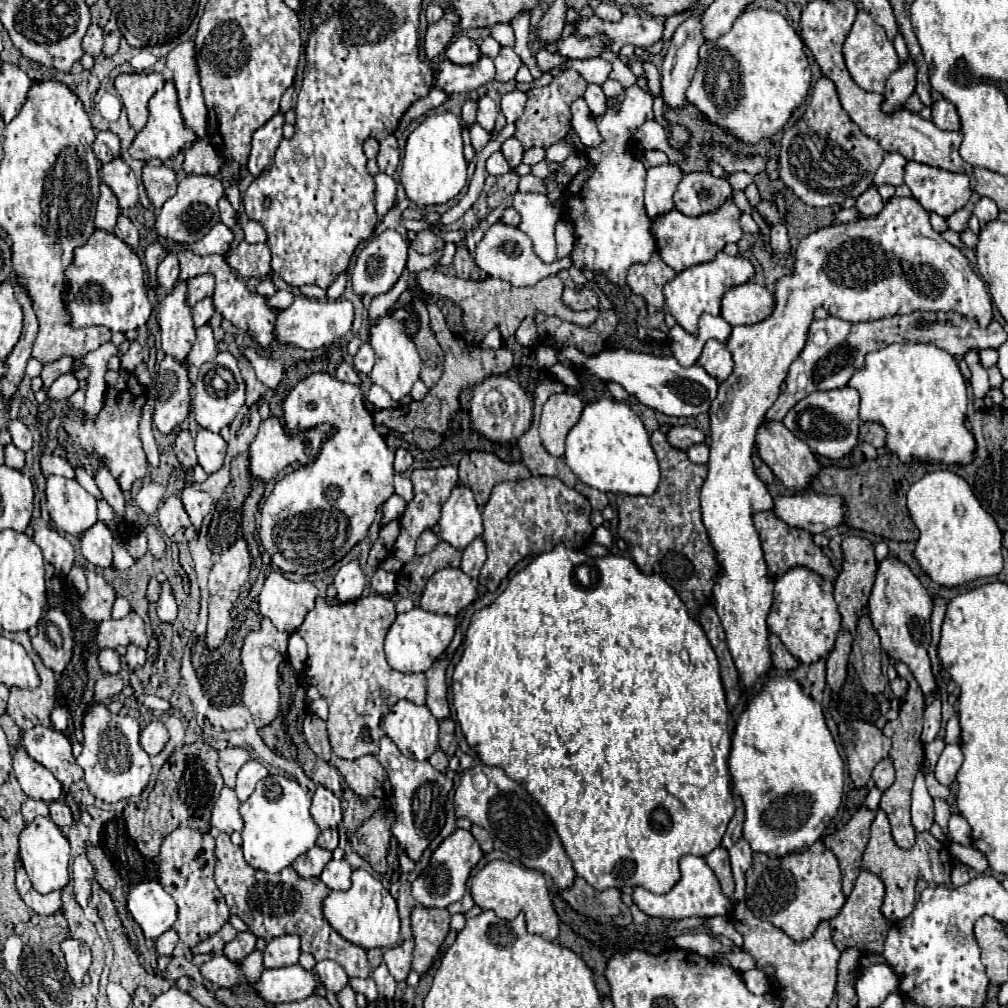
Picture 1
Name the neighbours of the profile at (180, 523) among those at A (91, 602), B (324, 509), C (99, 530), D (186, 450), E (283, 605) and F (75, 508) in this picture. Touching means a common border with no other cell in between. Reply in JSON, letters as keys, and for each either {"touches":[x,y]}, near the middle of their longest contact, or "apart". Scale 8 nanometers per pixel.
{"A":"apart","B":"apart","C":"apart","D":"apart","E":"apart","F":"apart"}

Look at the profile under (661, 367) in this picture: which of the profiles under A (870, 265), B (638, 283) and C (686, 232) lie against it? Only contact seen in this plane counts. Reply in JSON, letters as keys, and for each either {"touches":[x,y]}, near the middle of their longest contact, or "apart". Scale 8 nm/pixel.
{"A":{"touches":[715,397]},"B":"apart","C":"apart"}

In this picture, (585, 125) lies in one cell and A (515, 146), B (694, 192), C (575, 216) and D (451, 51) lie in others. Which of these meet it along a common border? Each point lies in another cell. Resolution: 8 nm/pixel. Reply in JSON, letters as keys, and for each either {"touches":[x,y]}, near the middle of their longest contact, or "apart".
{"A":"apart","B":"apart","C":{"touches":[595,128]},"D":"apart"}

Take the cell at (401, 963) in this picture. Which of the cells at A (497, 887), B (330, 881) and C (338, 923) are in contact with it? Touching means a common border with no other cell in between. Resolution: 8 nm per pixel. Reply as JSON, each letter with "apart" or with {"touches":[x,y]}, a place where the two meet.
{"A":"apart","B":"apart","C":{"touches":[394,946]}}

